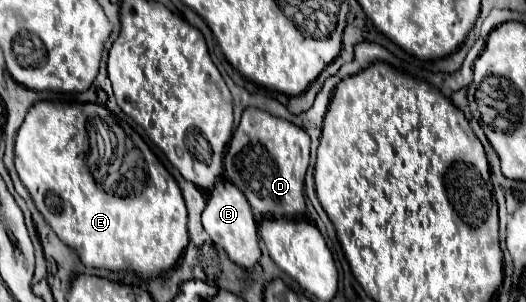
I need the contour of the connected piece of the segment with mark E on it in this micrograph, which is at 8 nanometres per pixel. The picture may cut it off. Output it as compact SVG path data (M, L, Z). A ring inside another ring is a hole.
M38 102L30 108L26 122L20 126L16 134L16 172L22 180L22 184L28 188L36 208L42 212L50 228L56 232L56 236L78 252L82 262L92 268L106 268L114 272L122 270L134 270L138 274L146 276L158 276L170 270L178 258L182 256L182 250L188 244L188 230L186 230L186 204L182 202L182 192L178 190L176 180L168 174L168 170L162 166L162 162L148 150L142 148L142 156L148 164L148 180L146 188L140 194L132 196L116 196L108 194L104 188L100 188L90 174L86 166L86 150L88 150L88 134L84 124L84 114L78 104L58 104L58 102ZM46 192L56 192L62 198L62 212L50 212L44 198Z

